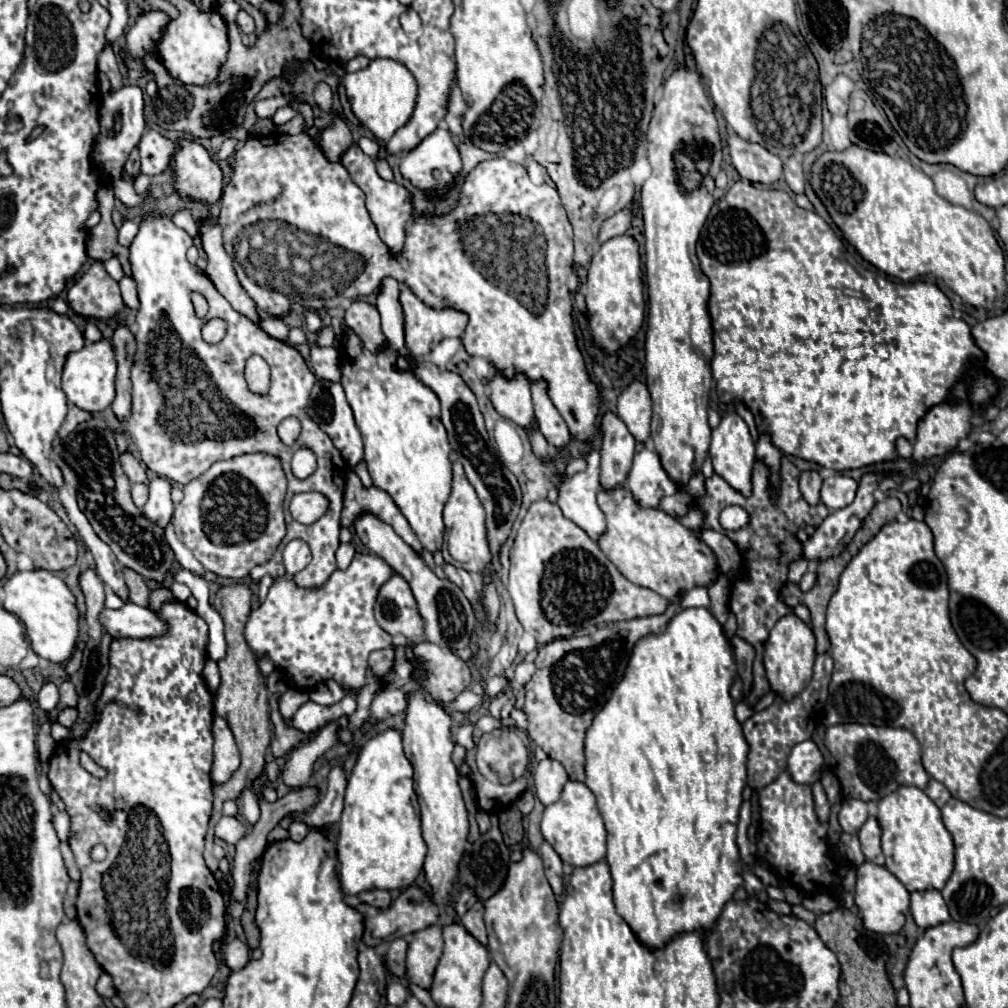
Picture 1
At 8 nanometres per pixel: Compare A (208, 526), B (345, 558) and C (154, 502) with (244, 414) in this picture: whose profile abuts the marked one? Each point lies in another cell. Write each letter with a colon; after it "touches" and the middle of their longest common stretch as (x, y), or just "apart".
A: touches (282, 502)
B: touches (335, 556)
C: touches (165, 479)

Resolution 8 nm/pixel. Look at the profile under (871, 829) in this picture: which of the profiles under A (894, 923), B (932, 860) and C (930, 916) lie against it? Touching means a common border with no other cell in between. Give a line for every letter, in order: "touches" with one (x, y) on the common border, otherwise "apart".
A: touches (874, 863)
B: touches (880, 837)
C: apart

